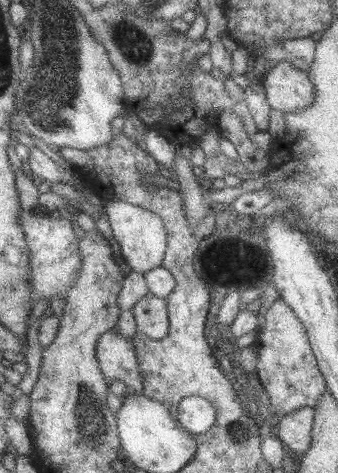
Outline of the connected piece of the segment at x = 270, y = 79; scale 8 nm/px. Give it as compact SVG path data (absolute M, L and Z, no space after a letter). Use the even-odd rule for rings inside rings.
M289 60L270 63L270 69L266 71L260 83L264 87L264 94L270 109L277 109L282 113L303 109L311 103L314 97L314 89L308 74L292 66Z

